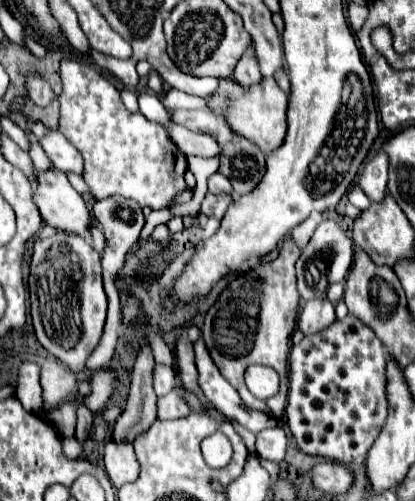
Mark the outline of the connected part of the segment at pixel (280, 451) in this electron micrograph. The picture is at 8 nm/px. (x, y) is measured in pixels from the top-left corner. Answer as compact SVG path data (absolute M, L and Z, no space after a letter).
M274 427L274 429L264 429L256 435L256 451L260 457L270 459L280 463L286 455L286 447L288 447L288 437L284 433L284 429Z

